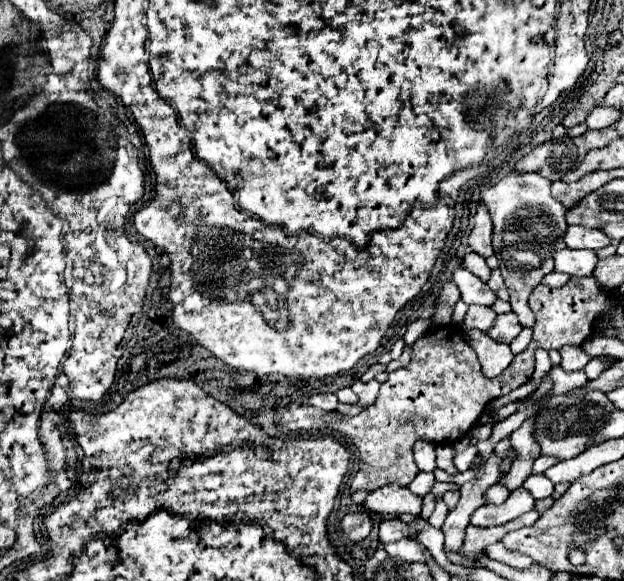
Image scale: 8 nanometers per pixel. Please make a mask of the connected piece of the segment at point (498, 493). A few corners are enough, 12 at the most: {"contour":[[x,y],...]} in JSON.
{"contour":[[495,484],[485,498],[491,504],[505,502],[509,488]]}

